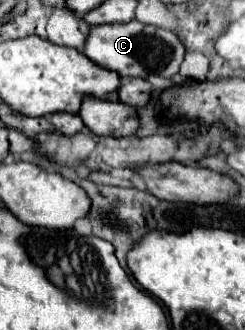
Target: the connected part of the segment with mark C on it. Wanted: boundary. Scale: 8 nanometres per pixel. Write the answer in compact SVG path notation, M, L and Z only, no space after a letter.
M130 21L122 25L98 25L90 27L90 37L86 41L84 51L94 63L120 73L120 77L142 77L160 75L160 77L174 77L180 69L184 59L184 45L180 39L166 29L144 25L140 21Z

